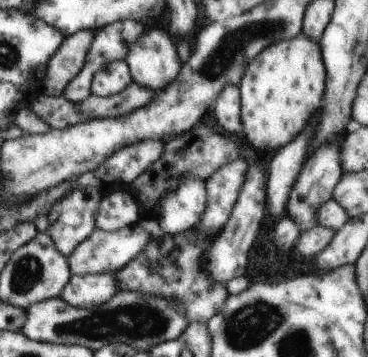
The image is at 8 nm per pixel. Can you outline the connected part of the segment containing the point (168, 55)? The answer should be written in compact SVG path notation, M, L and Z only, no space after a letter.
M151 29L131 45L125 61L137 85L151 91L165 89L181 71L181 61L171 37L163 29Z

